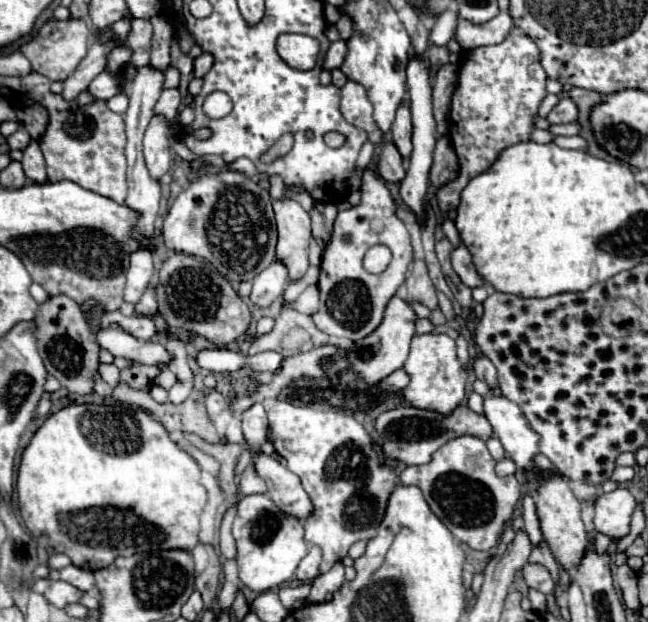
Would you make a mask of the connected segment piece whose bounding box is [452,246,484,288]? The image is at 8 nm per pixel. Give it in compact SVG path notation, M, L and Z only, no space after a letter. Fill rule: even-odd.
M458 246L452 250L452 268L456 270L456 274L460 276L460 280L470 286L470 288L476 288L476 286L482 286L482 278L478 276L478 272L474 270L474 264L472 264L472 256L470 252L464 248L464 246Z

